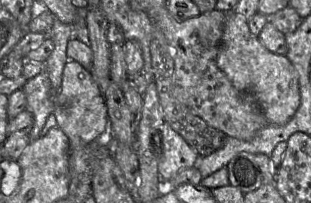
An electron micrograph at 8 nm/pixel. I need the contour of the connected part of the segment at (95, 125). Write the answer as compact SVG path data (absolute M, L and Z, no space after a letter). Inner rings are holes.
M68 61L62 74L62 83L54 95L54 112L58 127L67 135L71 147L90 144L106 136L109 129L107 108L91 71L75 61Z

